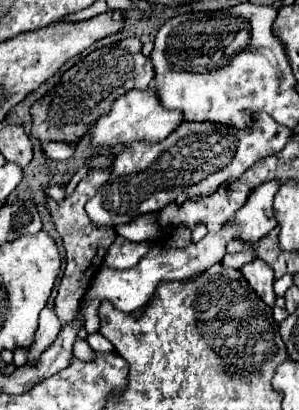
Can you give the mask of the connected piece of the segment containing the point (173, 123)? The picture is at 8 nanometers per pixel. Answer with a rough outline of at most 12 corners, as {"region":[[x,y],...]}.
{"region":[[126,92],[90,126],[92,148],[162,142],[182,114]]}

